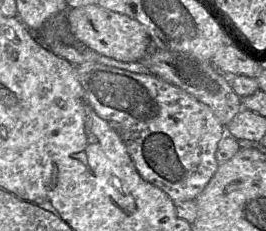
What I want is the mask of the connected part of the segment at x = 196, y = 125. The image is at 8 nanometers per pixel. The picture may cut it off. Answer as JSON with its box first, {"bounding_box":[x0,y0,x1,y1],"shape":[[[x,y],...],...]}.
{"bounding_box":[76,62,226,203],"shape":[[[85,62],[76,67],[95,113],[117,132],[139,173],[176,203],[195,200],[218,169],[216,151],[226,133],[212,110],[184,90],[152,74]]]}

